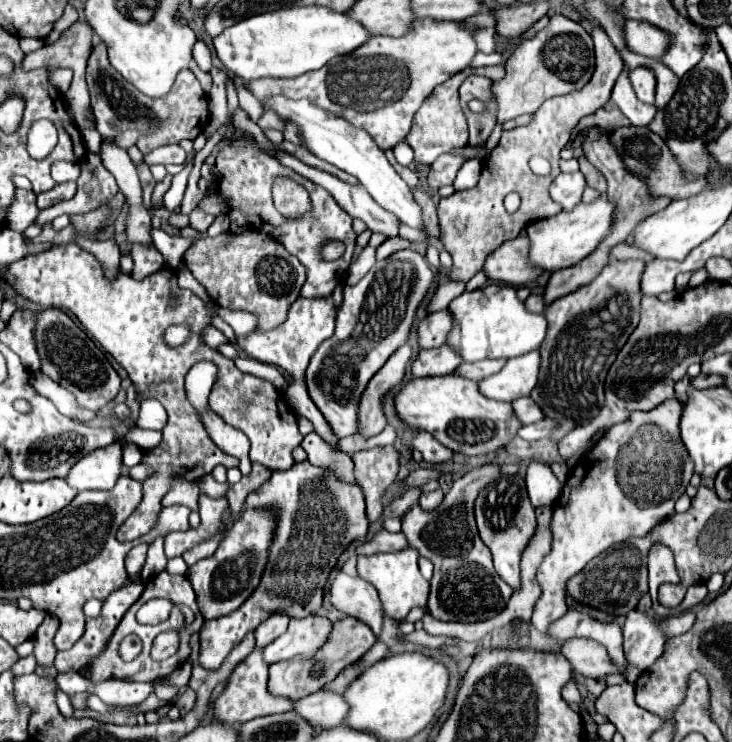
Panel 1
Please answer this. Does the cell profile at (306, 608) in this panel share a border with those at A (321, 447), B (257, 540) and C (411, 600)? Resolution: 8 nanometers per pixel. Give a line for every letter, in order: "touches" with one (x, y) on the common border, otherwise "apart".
A: touches (331, 472)
B: touches (266, 562)
C: apart

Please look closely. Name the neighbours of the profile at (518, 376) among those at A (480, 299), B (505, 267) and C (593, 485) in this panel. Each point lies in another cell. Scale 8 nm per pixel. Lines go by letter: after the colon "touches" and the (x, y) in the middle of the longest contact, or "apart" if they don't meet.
A: touches (522, 354)
B: apart
C: apart

